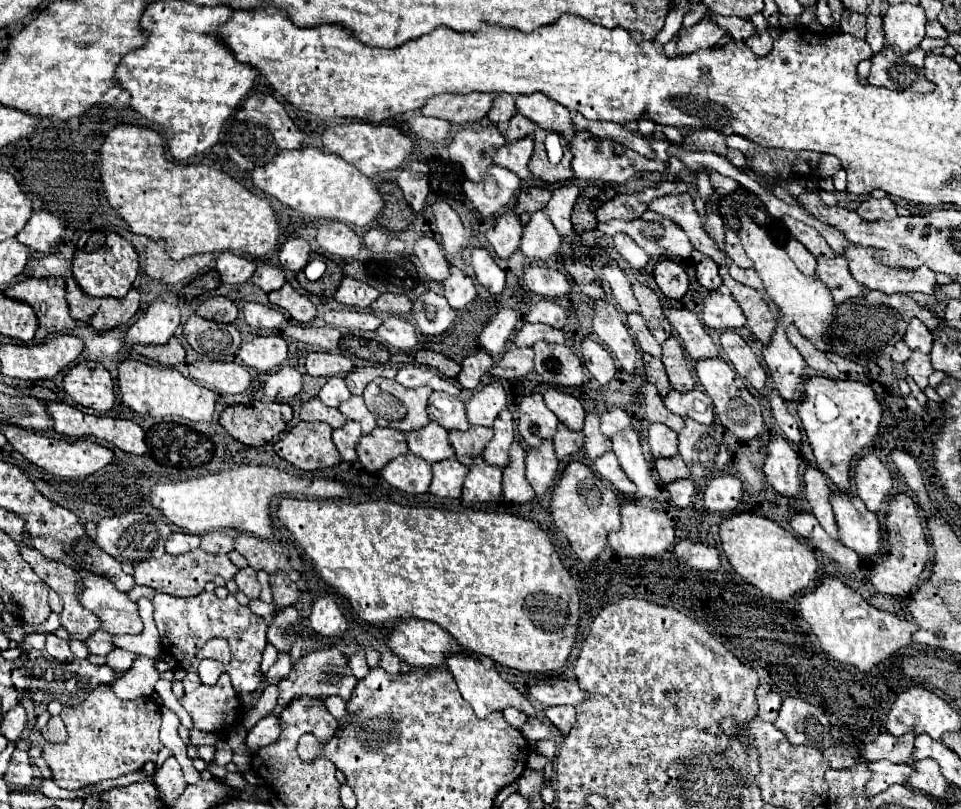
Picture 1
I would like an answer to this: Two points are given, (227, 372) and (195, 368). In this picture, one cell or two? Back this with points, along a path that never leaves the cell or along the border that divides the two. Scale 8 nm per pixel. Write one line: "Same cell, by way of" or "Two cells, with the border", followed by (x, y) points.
Same cell, by way of (210, 370)

